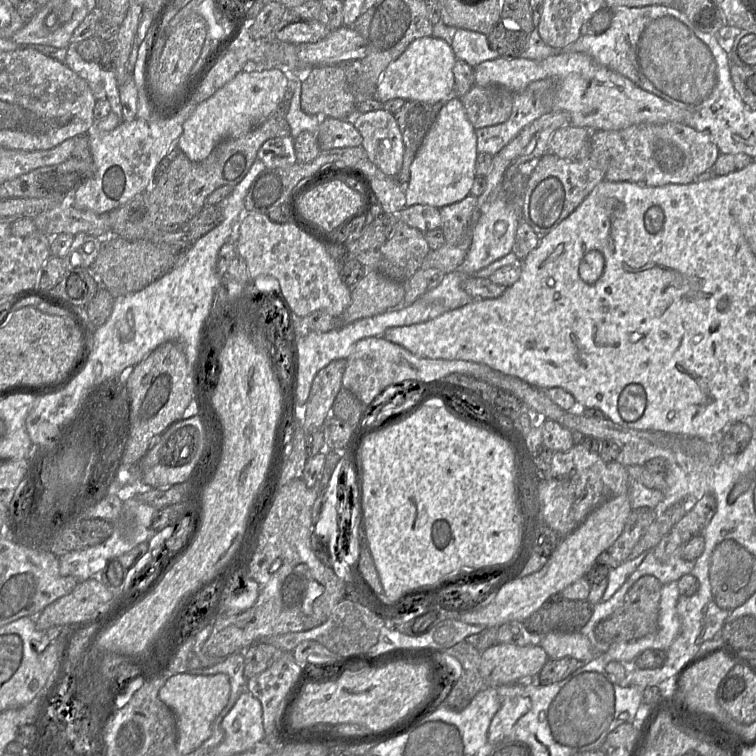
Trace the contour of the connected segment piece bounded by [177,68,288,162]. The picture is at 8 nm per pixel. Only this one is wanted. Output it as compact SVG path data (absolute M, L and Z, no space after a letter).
M278 68L264 69L261 71L241 71L211 97L196 107L194 112L183 124L183 130L179 137L177 147L179 147L192 162L203 161L223 140L241 136L273 115L281 107L287 85L288 80L285 73Z

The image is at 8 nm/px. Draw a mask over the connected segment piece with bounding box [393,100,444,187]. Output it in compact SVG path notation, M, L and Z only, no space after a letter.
M406 100L404 105L393 114L405 146L402 168L394 179L403 187L409 181L410 166L415 154L443 104L444 102L427 104Z

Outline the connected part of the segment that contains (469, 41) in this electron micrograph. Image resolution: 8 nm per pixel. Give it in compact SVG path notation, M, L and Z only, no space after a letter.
M456 29L450 45L456 58L471 67L500 57L496 51L490 48L487 35L471 30Z

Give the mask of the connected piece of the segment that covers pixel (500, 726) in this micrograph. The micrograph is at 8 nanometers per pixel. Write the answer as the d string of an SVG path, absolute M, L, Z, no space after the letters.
M528 697L503 698L500 709L491 720L488 740L491 745L499 744L511 732L520 717L532 707Z

